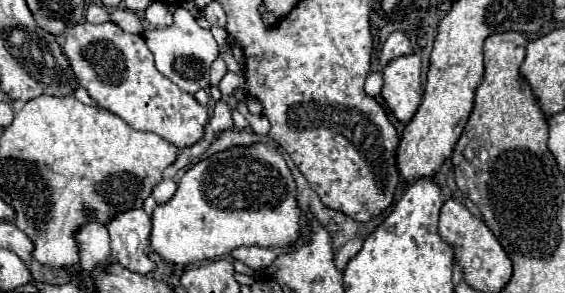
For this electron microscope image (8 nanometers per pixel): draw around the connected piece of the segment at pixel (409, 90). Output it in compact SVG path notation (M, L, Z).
M415 54L399 56L383 68L385 84L381 88L381 96L401 124L407 124L421 104L423 90L419 76L421 58Z

